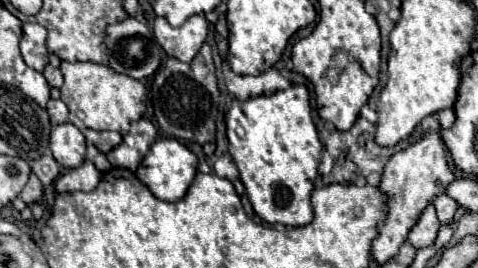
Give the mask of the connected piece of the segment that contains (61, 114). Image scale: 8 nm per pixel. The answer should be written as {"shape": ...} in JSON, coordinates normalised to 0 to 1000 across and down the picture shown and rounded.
{"shape":[[[105,369],[96,407],[100,407],[100,429],[105,429],[109,466],[126,466],[126,459],[138,459],[142,451],[142,399],[130,377]]]}

